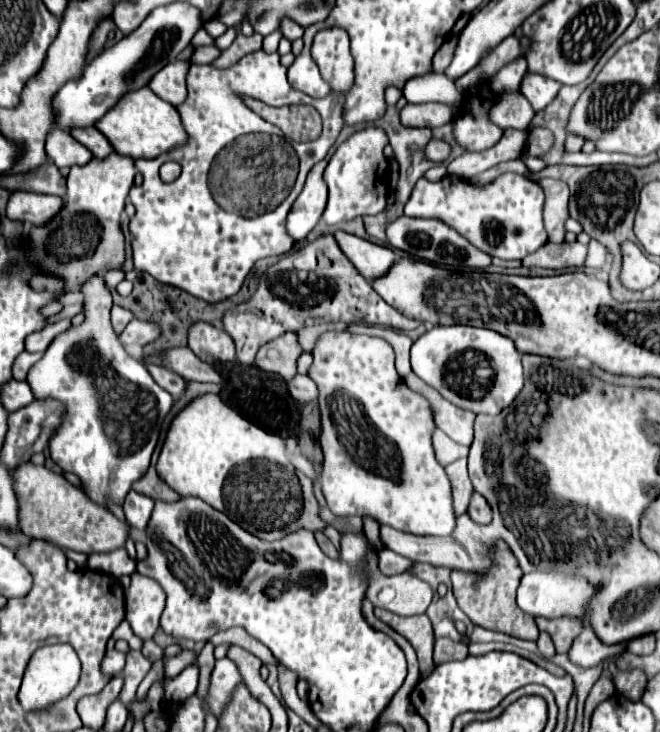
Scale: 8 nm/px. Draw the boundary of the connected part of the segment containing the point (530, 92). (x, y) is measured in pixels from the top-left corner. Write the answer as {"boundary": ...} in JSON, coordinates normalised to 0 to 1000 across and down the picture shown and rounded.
{"boundary":[[[797,101],[788,117],[788,126],[800,134],[809,153],[818,153],[842,134],[842,128],[848,126],[848,117],[852,115],[836,107],[824,107],[818,101]]]}

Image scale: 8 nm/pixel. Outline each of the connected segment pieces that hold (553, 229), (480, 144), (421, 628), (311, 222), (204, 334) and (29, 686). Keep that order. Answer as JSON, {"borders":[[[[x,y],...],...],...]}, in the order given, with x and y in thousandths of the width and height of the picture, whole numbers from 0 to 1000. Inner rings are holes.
{"borders":[[[[821,243],[818,257],[827,265],[824,279],[824,309],[830,317],[830,331],[855,331],[858,301],[861,301],[861,251],[836,243]]],[[[724,109],[706,123],[697,156],[688,161],[688,191],[700,205],[730,208],[745,202],[764,183],[764,178],[742,167],[742,150],[755,131],[739,112]]],[[[570,831],[567,836],[579,850],[585,850],[591,858],[597,858],[603,866],[609,866],[627,883],[627,888],[633,893],[639,923],[652,921],[658,915],[658,904],[655,904],[658,863],[655,863],[655,852],[652,852],[648,842],[639,839],[639,842],[612,844],[612,842],[600,842],[600,839],[576,833],[576,831]]],[[[482,221],[461,251],[461,260],[448,270],[436,301],[433,301],[433,314],[442,322],[445,331],[455,331],[467,322],[467,317],[482,306],[491,284],[494,284],[494,268],[497,257],[494,249],[488,246],[488,235],[494,230],[494,221]]],[[[300,440],[288,448],[285,473],[306,495],[315,495],[315,497],[358,492],[352,462],[342,454],[312,440]]],[[[100,880],[67,883],[45,899],[39,910],[39,921],[36,921],[30,945],[27,945],[27,956],[42,973],[61,973],[79,960],[103,951],[115,940],[118,929],[121,929],[121,902],[115,891]]]]}

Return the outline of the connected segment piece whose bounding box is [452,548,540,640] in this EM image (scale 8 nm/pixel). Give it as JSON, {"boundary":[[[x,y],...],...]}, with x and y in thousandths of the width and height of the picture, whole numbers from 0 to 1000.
{"boundary":[[[761,749],[752,762],[748,773],[733,784],[733,792],[721,790],[715,781],[700,781],[700,779],[685,779],[685,801],[688,801],[688,814],[694,820],[697,833],[724,855],[764,863],[770,869],[782,869],[791,874],[812,874],[818,869],[818,861],[803,839],[794,839],[782,828],[782,803],[788,798],[791,779],[782,770],[782,762],[776,760],[773,751]]]}

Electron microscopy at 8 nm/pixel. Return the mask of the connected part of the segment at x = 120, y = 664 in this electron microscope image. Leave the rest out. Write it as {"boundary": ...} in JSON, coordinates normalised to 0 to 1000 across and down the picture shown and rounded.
{"boundary":[[[179,888],[161,891],[161,899],[155,904],[155,918],[161,918],[161,921],[179,921],[188,913],[188,902],[191,902],[188,891],[179,891]]]}

